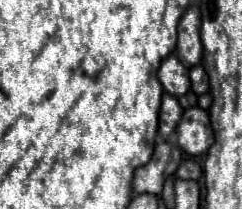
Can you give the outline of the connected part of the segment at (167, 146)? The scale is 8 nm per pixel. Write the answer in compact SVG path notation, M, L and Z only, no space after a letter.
M160 141L154 149L152 159L134 171L134 193L154 193L162 191L164 181L176 173L182 159L178 145Z

